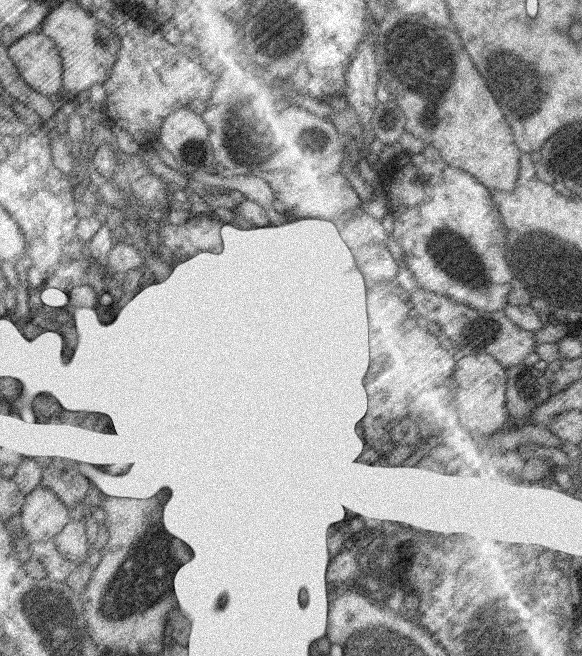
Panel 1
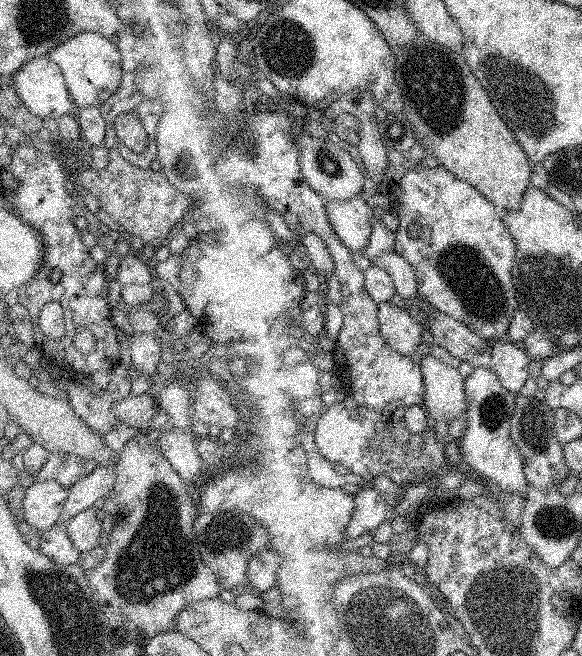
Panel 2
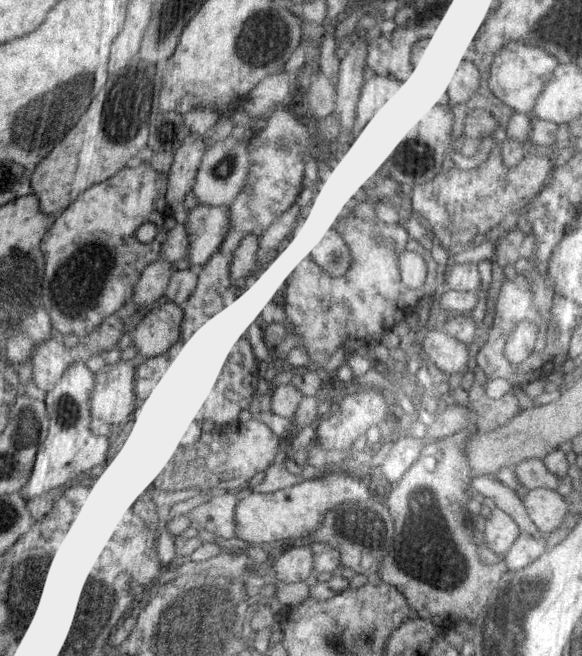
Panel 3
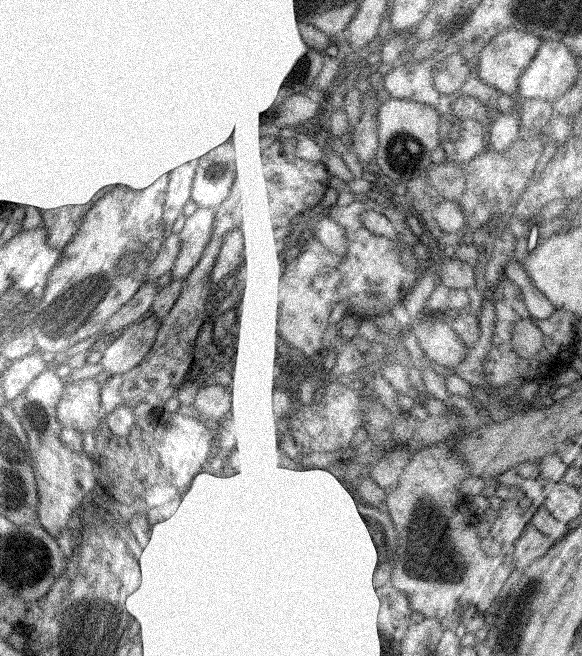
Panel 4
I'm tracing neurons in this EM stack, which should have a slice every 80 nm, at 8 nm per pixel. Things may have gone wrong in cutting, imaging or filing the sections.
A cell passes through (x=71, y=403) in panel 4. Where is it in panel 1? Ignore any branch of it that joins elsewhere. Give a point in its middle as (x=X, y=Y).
(x=431, y=366)

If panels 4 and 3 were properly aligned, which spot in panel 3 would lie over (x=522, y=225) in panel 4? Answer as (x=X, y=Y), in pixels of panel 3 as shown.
(x=535, y=226)

